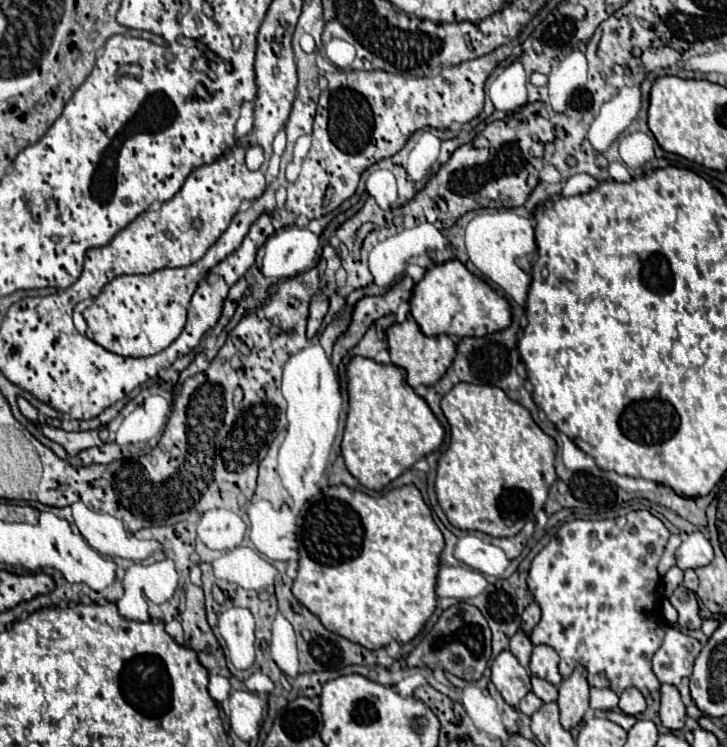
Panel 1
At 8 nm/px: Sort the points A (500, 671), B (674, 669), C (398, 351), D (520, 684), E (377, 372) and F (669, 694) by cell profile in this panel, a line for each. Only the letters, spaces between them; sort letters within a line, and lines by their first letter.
A D
B
C
E
F

